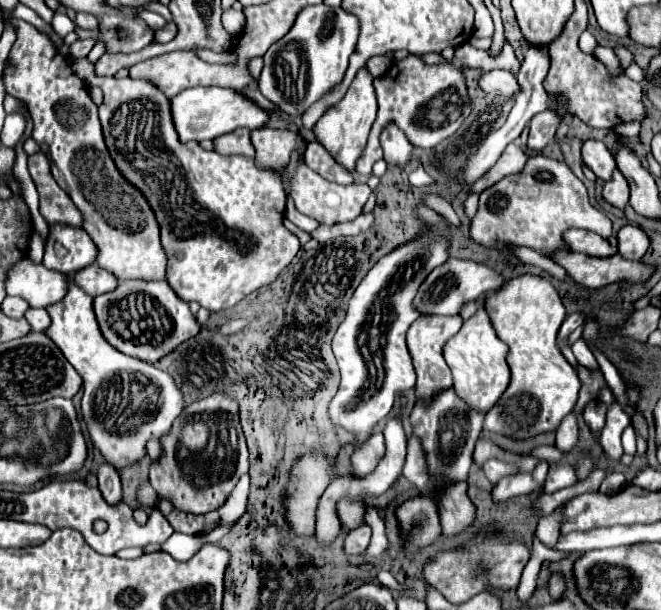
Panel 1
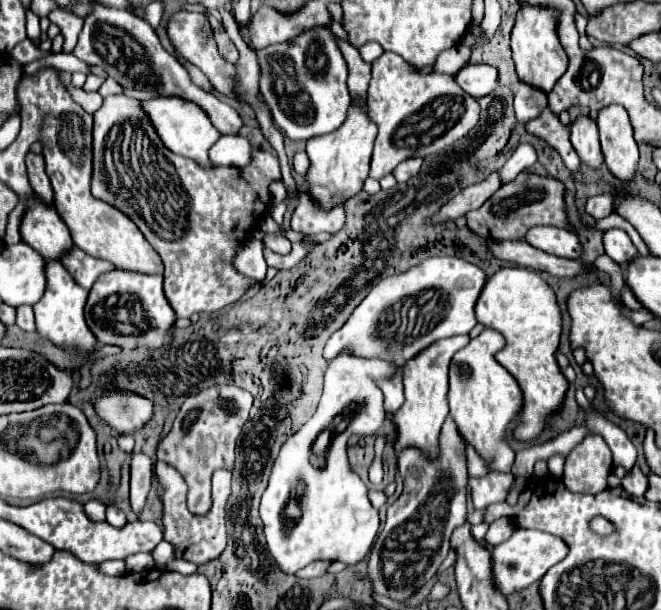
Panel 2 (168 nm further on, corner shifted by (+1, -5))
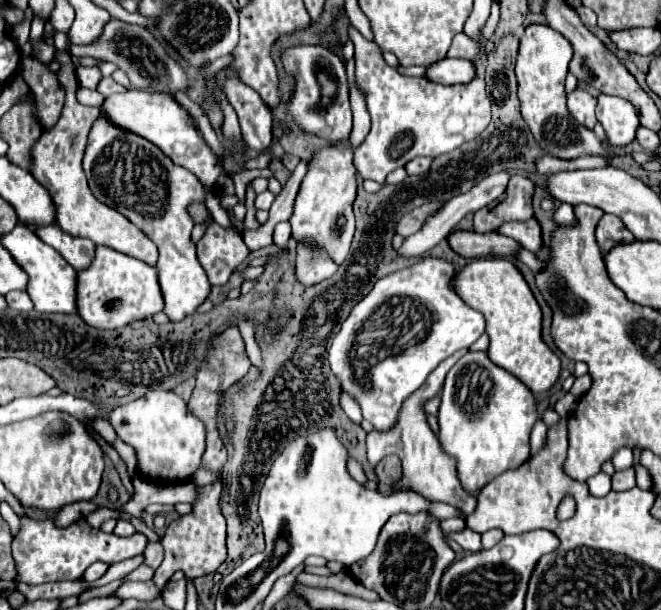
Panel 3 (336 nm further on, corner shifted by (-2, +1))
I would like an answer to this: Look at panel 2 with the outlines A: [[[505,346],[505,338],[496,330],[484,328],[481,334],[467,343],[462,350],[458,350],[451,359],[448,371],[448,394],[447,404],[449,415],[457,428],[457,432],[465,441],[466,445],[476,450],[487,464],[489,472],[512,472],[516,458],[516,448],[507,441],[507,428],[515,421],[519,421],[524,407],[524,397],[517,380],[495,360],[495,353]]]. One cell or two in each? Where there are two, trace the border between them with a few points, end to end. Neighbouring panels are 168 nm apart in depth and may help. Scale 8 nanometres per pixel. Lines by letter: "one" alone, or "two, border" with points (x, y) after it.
A: one

